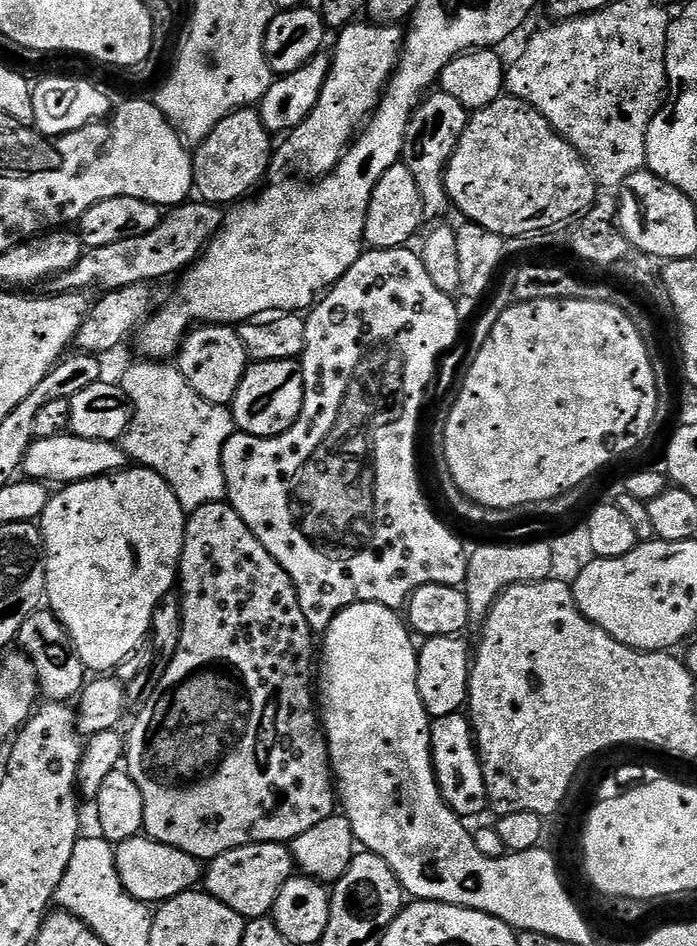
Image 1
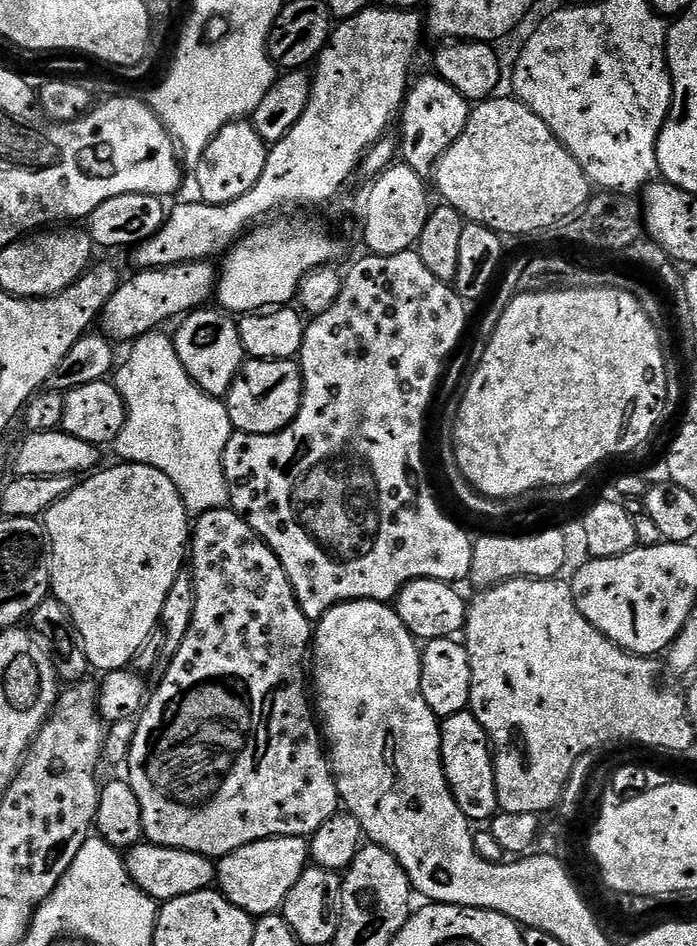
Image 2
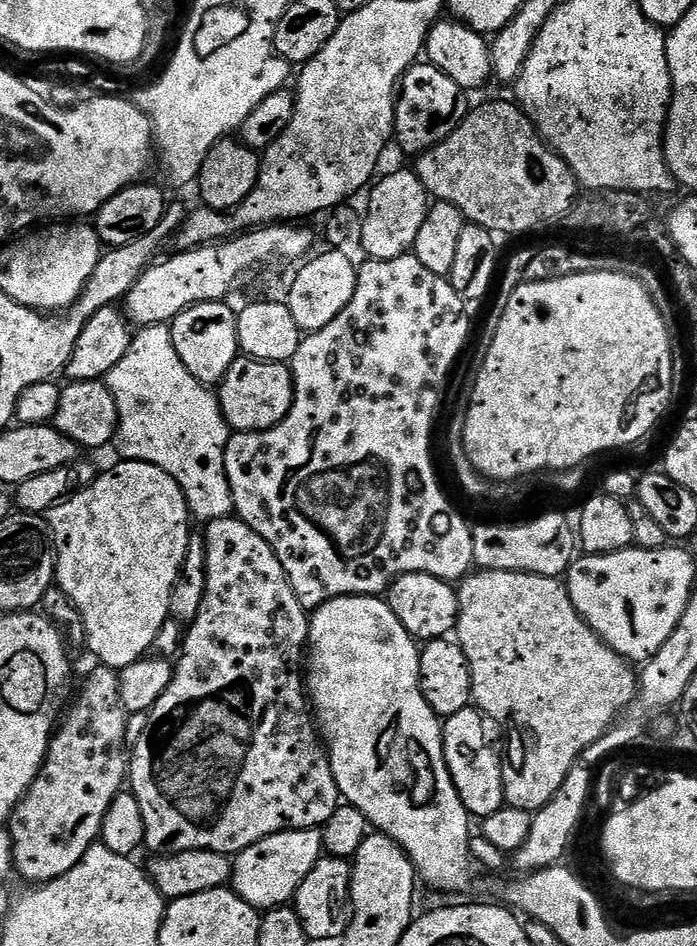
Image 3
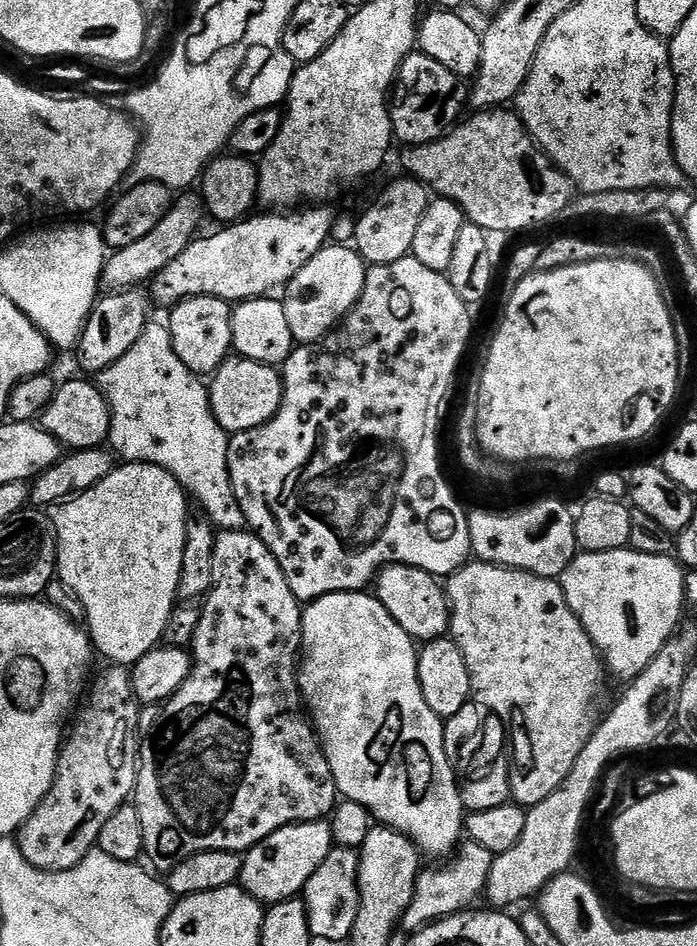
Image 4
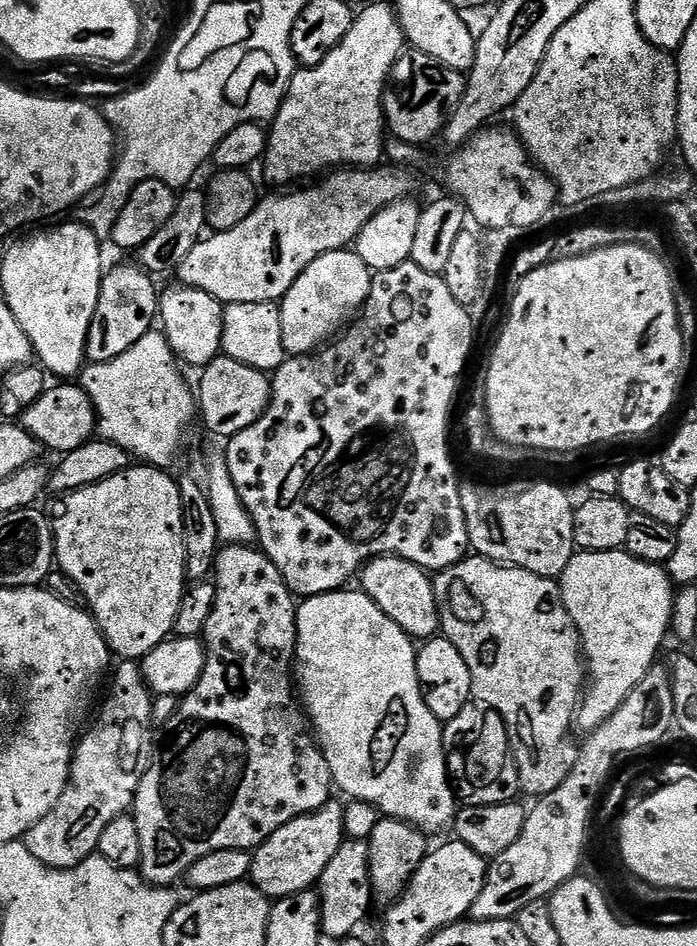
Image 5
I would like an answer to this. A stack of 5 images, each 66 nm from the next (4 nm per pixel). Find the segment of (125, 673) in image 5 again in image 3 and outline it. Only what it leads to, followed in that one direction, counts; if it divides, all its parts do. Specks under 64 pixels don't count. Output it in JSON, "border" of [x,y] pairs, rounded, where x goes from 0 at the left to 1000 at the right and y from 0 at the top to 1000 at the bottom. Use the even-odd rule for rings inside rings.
{"border":[[[138,704],[122,717],[115,733],[110,736],[108,733],[95,756],[85,762],[75,783],[69,785],[69,796],[57,817],[24,848],[9,872],[17,887],[22,925],[29,925],[34,930],[52,930],[46,932],[82,930],[89,924],[106,920],[106,915],[118,911],[123,899],[139,891],[152,856],[158,856],[158,848],[164,848],[187,820],[187,799],[179,785],[184,759],[185,754],[178,752],[172,741],[168,707]]]}

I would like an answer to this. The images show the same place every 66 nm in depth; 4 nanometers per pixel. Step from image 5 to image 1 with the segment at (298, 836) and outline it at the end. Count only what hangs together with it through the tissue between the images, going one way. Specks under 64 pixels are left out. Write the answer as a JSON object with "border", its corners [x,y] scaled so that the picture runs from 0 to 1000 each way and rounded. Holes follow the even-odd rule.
{"border":[[[354,892],[324,899],[324,903],[297,910],[290,934],[298,946],[313,949],[313,953],[330,958],[330,962],[349,968],[352,974],[359,974],[389,965],[399,949],[399,941],[410,937],[420,924],[422,910],[413,892]]]}

